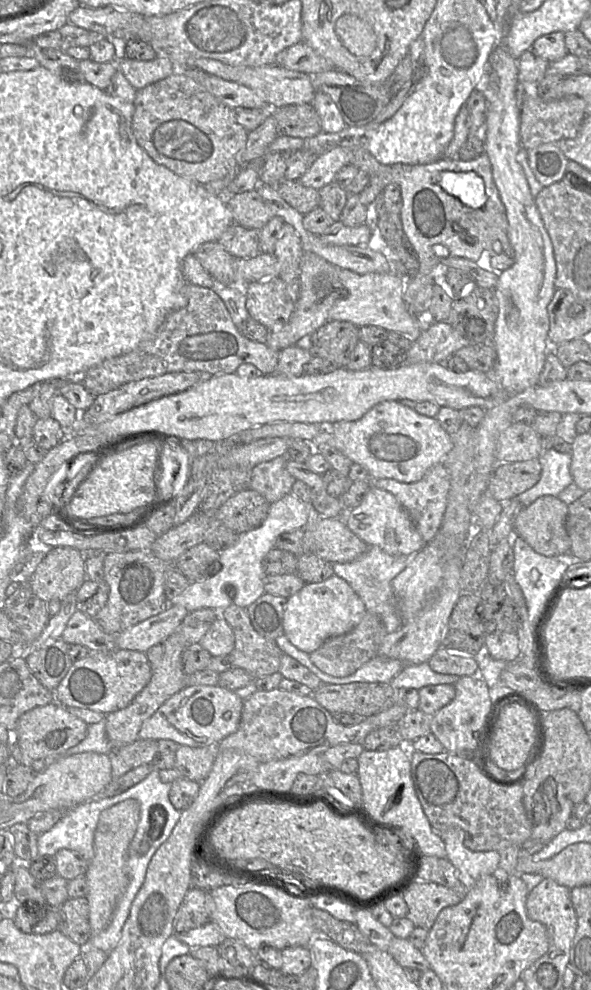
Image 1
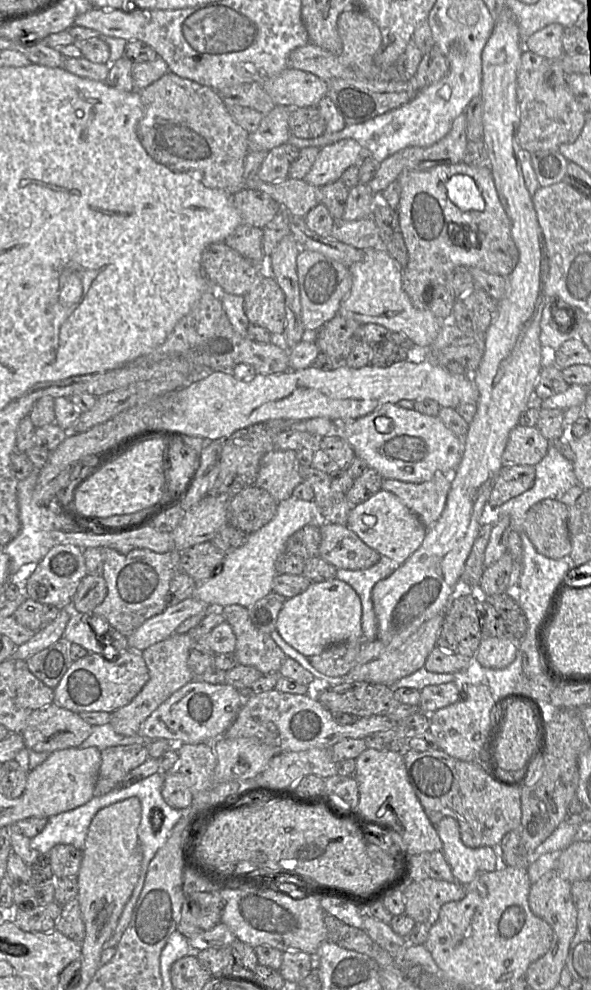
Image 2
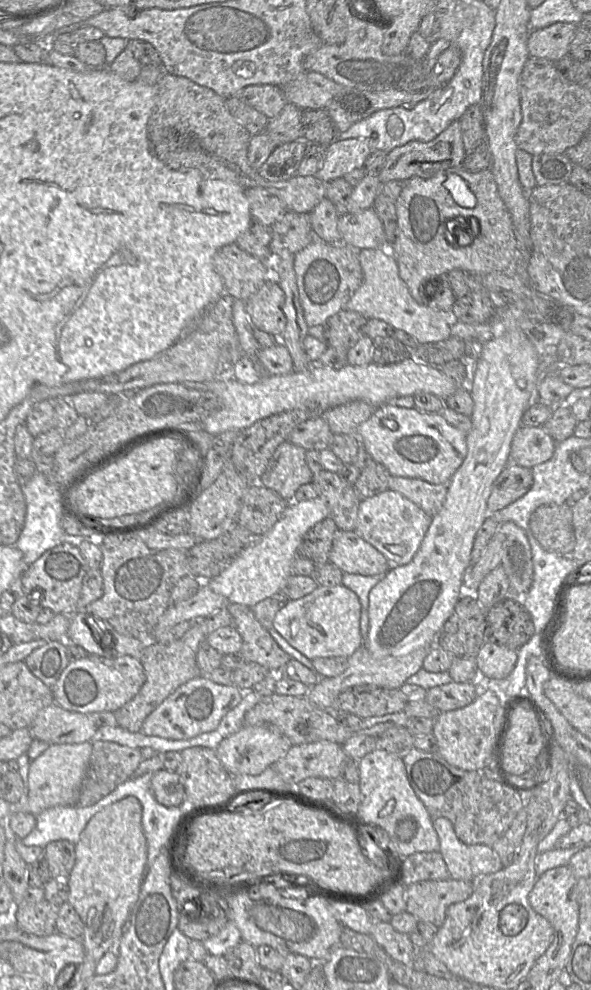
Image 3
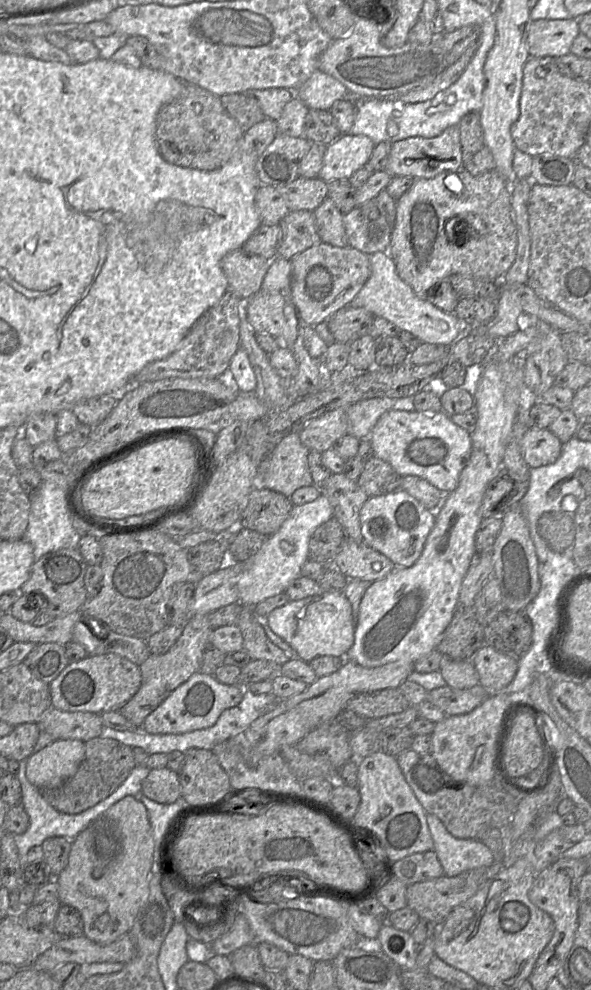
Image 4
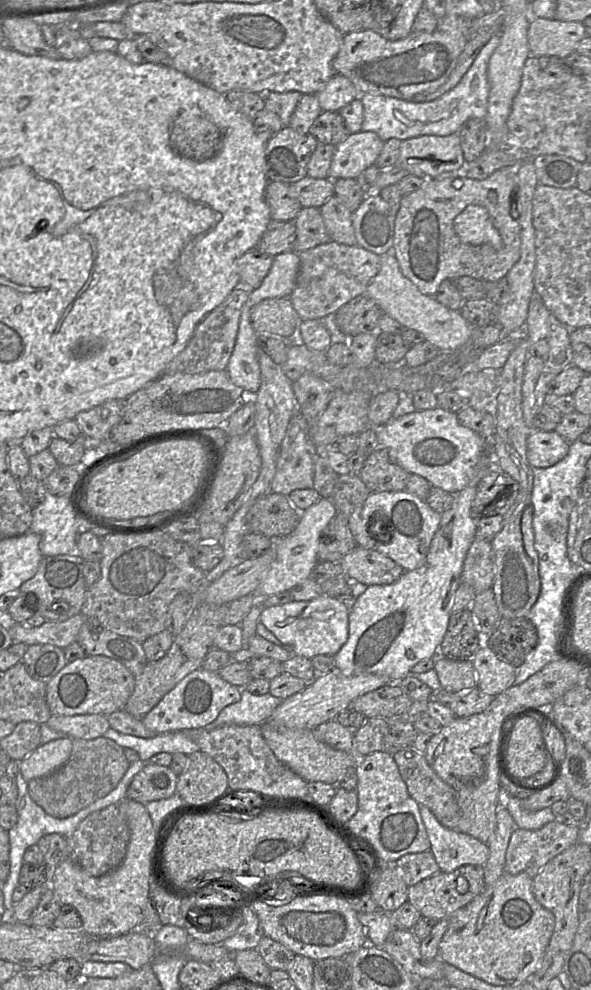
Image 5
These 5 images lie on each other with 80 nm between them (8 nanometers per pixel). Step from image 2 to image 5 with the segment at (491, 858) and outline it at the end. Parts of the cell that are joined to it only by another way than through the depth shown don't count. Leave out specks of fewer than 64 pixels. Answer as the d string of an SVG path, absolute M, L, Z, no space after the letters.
M420 806L420 815L440 871L449 873L463 865L484 866L489 857L486 843L443 826L425 806Z

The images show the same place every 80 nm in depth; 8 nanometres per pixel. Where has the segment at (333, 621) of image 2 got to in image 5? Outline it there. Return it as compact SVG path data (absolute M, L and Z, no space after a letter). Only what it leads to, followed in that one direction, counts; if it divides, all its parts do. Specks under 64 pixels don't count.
M323 594L309 601L295 601L264 608L260 622L294 655L312 659L317 655L334 656L349 635L349 607L346 603Z

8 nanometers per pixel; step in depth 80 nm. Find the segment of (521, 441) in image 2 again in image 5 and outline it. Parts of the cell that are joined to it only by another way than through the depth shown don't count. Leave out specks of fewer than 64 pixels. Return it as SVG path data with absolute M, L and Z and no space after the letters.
M532 431L527 438L527 458L533 468L548 468L564 459L569 447L556 431Z

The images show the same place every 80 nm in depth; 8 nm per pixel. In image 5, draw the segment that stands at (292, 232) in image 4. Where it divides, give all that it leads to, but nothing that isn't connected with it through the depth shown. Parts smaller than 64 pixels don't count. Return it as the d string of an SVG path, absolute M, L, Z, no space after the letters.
M302 207L294 222L296 225L296 239L293 251L300 253L331 241L320 208Z

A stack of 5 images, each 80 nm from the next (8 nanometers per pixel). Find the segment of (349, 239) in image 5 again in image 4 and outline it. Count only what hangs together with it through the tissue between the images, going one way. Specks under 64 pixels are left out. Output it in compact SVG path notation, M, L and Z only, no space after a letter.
M330 198L314 210L316 229L323 243L335 247L350 247L344 227L344 214Z

